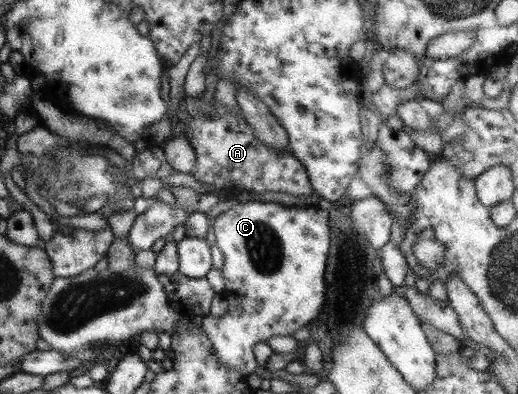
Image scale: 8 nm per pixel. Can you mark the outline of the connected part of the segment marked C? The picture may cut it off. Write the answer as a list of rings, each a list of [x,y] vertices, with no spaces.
[[[251,201],[246,204],[236,204],[232,206],[230,210],[224,212],[222,215],[215,219],[214,234],[216,234],[215,244],[220,247],[224,257],[224,266],[221,268],[221,275],[224,278],[224,294],[226,300],[228,300],[228,310],[226,314],[220,316],[220,319],[212,319],[211,317],[205,319],[202,322],[203,332],[210,338],[213,354],[220,360],[220,364],[240,372],[244,376],[248,376],[250,372],[256,372],[258,365],[256,363],[256,357],[254,357],[253,348],[260,342],[267,342],[272,336],[278,335],[290,335],[292,336],[295,330],[306,326],[310,320],[314,320],[318,314],[320,314],[320,308],[322,308],[322,302],[324,302],[324,290],[326,290],[325,270],[328,262],[328,253],[330,250],[330,227],[328,226],[329,212],[328,207],[323,206],[316,208],[316,206],[285,206],[274,202],[261,202]]]

